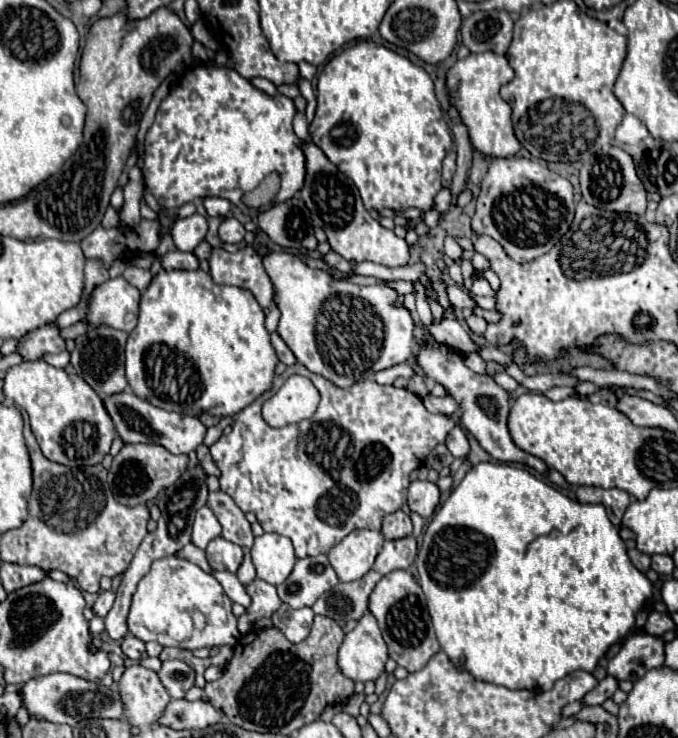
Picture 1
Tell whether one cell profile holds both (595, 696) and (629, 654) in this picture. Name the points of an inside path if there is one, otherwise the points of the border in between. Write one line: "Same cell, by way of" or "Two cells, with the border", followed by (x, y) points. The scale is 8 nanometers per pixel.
Two cells, with the border (605, 674), (609, 676), (614, 676), (617, 680), (620, 681)

